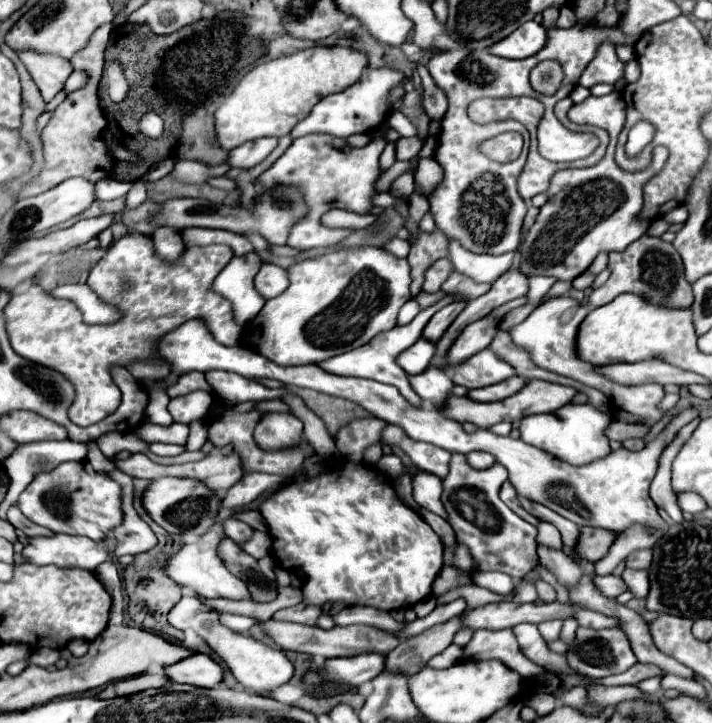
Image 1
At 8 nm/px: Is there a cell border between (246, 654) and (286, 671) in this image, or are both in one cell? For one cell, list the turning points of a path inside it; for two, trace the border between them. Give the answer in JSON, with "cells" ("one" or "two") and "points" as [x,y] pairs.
{"cells":"one","points":[[266,658]]}

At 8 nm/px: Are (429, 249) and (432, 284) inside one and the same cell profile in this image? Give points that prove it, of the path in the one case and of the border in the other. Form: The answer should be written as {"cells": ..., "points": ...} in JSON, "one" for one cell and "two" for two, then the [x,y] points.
{"cells":"two","points":[[423,290],[425,274],[428,272],[428,269],[431,268],[431,266],[436,261],[439,261],[443,258],[448,258]]}

